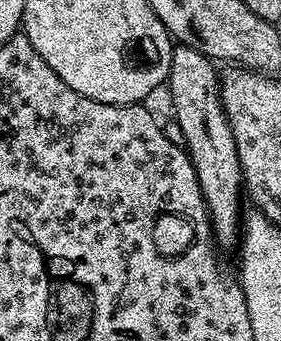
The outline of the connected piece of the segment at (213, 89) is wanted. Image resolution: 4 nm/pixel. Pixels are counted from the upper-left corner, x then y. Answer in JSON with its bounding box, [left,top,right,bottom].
[167,44,243,249]

